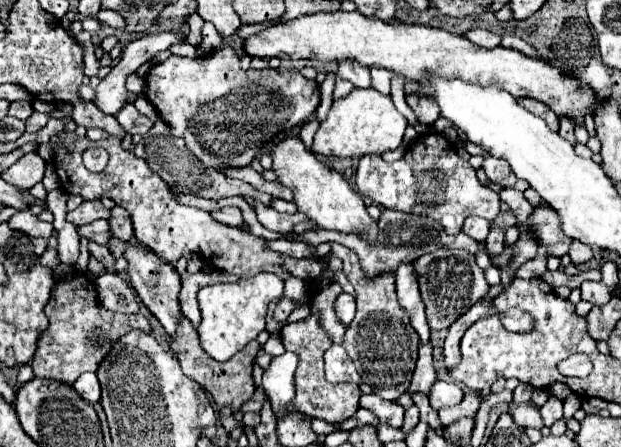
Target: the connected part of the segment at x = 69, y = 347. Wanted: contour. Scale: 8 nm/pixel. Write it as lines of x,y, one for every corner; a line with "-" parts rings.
72,268
66,278
56,280
44,312
50,320
50,326
38,342
36,356
32,358
32,370
38,378
50,378
66,384
74,384
76,378
88,370
96,372
100,362
112,350
112,344
130,330
142,330
150,334
150,322
142,314
128,316
104,308
98,300
94,280
76,268

